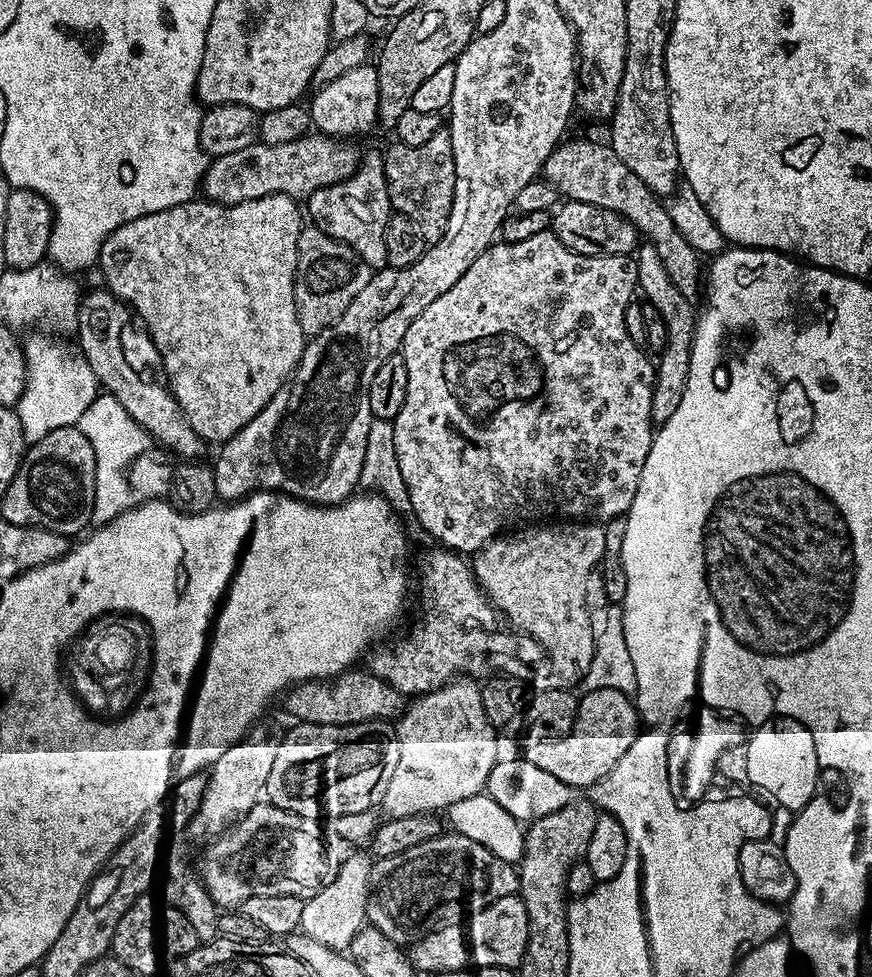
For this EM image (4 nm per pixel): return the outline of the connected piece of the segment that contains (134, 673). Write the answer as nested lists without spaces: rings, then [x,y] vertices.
[[[104,608],[104,612],[88,616],[72,636],[64,636],[60,648],[56,648],[56,684],[68,692],[68,700],[72,700],[92,724],[116,728],[116,724],[132,720],[132,716],[140,712],[140,704],[148,700],[152,680],[156,680],[156,628],[152,628],[152,620],[148,620],[144,612],[136,612],[136,608]]]

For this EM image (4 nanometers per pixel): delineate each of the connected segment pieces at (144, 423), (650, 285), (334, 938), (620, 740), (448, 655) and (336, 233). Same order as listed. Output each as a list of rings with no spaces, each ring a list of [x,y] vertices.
[[[107,290],[101,292],[92,292],[83,297],[80,301],[80,309],[77,312],[75,323],[80,326],[77,330],[76,336],[80,339],[79,355],[88,363],[90,370],[94,370],[96,375],[96,383],[107,395],[113,396],[122,404],[126,413],[142,428],[153,437],[153,439],[160,445],[160,447],[169,452],[172,451],[174,455],[180,456],[181,461],[192,462],[200,456],[206,448],[206,442],[200,435],[193,430],[190,422],[186,422],[186,418],[182,414],[182,410],[178,406],[178,402],[173,398],[171,392],[163,383],[155,384],[152,380],[143,380],[138,373],[132,369],[130,361],[124,357],[124,327],[128,324],[128,316],[130,317],[129,309],[126,307],[124,301],[119,300],[117,296],[112,295]]]
[[[641,243],[635,261],[639,291],[641,293],[644,291],[643,299],[654,305],[666,326],[666,346],[659,352],[654,364],[656,381],[652,399],[652,423],[659,426],[667,422],[670,414],[674,414],[674,410],[678,410],[678,405],[682,402],[682,394],[686,394],[686,378],[690,374],[690,354],[696,337],[698,312],[697,309],[692,309],[695,308],[693,301],[687,300],[682,290],[674,286],[666,266],[662,264],[662,258],[658,258],[658,250],[654,250],[652,244]]]
[[[371,855],[352,856],[341,868],[335,869],[331,882],[318,894],[304,901],[302,922],[299,931],[337,950],[344,950],[351,945],[352,939],[365,927],[368,915],[368,887],[372,884]]]
[[[594,690],[584,692],[576,706],[576,721],[566,736],[550,739],[546,742],[534,742],[534,746],[523,749],[523,759],[529,764],[539,766],[554,774],[561,782],[566,782],[577,790],[587,790],[591,784],[597,784],[614,766],[618,758],[630,750],[636,737],[642,731],[640,716],[633,697],[618,690]]]
[[[443,546],[433,549],[420,560],[420,604],[424,607],[420,625],[409,636],[385,648],[377,647],[367,657],[367,671],[384,679],[404,698],[438,690],[461,674],[476,674],[472,672],[483,666],[484,658],[486,662],[488,635],[498,621],[498,613],[476,581],[469,561]]]
[[[378,151],[363,153],[358,170],[349,180],[318,190],[306,201],[306,212],[312,215],[311,223],[321,228],[330,238],[350,246],[361,260],[374,270],[388,267],[386,258],[386,222],[393,215],[388,187],[384,181],[384,158]]]

